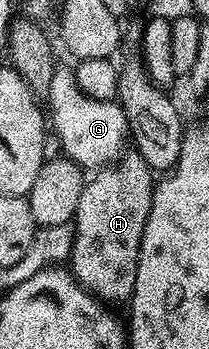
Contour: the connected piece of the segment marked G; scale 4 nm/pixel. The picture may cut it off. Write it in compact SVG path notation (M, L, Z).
M64 66L53 69L47 103L47 116L52 131L53 128L57 131L57 140L65 151L62 153L68 159L74 160L83 170L107 168L121 159L127 148L125 140L127 144L131 133L120 103L87 98L87 94L79 90L76 71Z

